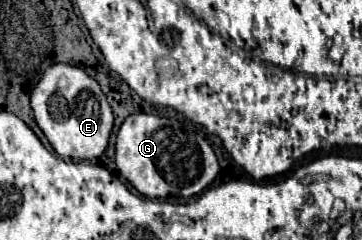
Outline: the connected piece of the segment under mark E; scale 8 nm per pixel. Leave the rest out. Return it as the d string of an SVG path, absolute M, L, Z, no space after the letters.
M65 63L51 65L31 93L31 107L39 129L63 159L89 161L105 153L113 129L113 113L99 83L83 69Z

